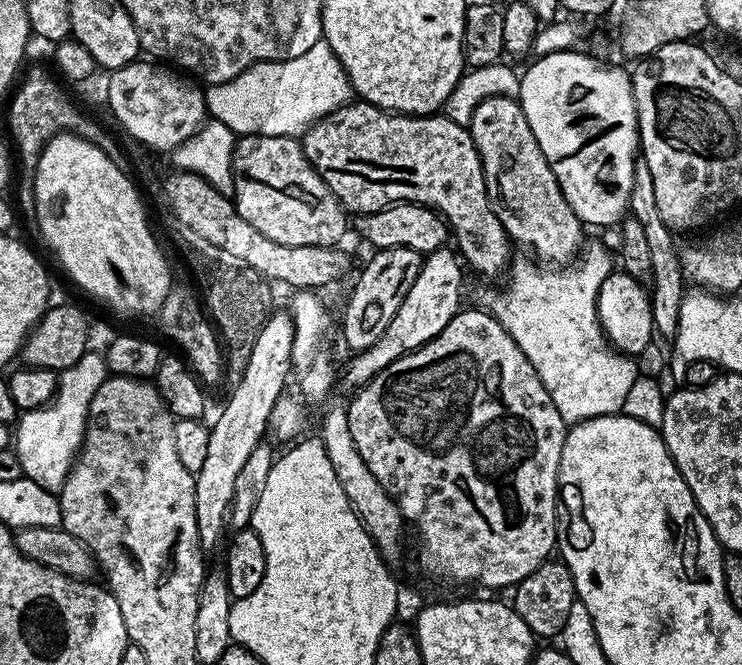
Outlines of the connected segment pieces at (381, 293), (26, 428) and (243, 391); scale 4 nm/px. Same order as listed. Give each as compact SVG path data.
M381 248L371 254L344 304L344 344L353 353L366 350L382 338L424 265L424 256L412 248Z
M89 350L82 358L78 358L78 362L74 362L74 366L59 373L56 395L51 404L36 408L33 412L25 412L19 417L14 428L14 451L22 462L22 470L27 479L33 480L48 492L59 493L66 482L68 471L84 447L90 402L98 386L102 386L109 375L103 355L99 351L96 353L95 350Z
M273 311L262 326L250 354L250 362L245 366L240 379L231 385L232 393L216 421L211 421L208 429L206 458L202 470L194 475L196 493L194 494L194 518L198 522L198 538L201 549L211 554L226 540L228 511L232 509L234 486L242 466L246 466L250 454L265 439L272 422L272 411L280 396L285 395L288 372L293 371L292 351L294 350L294 322L287 311Z

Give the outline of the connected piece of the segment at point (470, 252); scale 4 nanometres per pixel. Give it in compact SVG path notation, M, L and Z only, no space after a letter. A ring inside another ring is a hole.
M349 102L311 124L302 137L302 143L314 170L318 170L326 186L330 186L340 205L349 213L377 212L392 204L425 204L436 209L448 221L454 244L456 240L455 247L469 269L472 267L480 276L492 276L495 272L503 273L509 267L510 241L496 216L492 199L488 197L480 155L471 131L465 125L443 114L406 116L386 112L367 102Z

